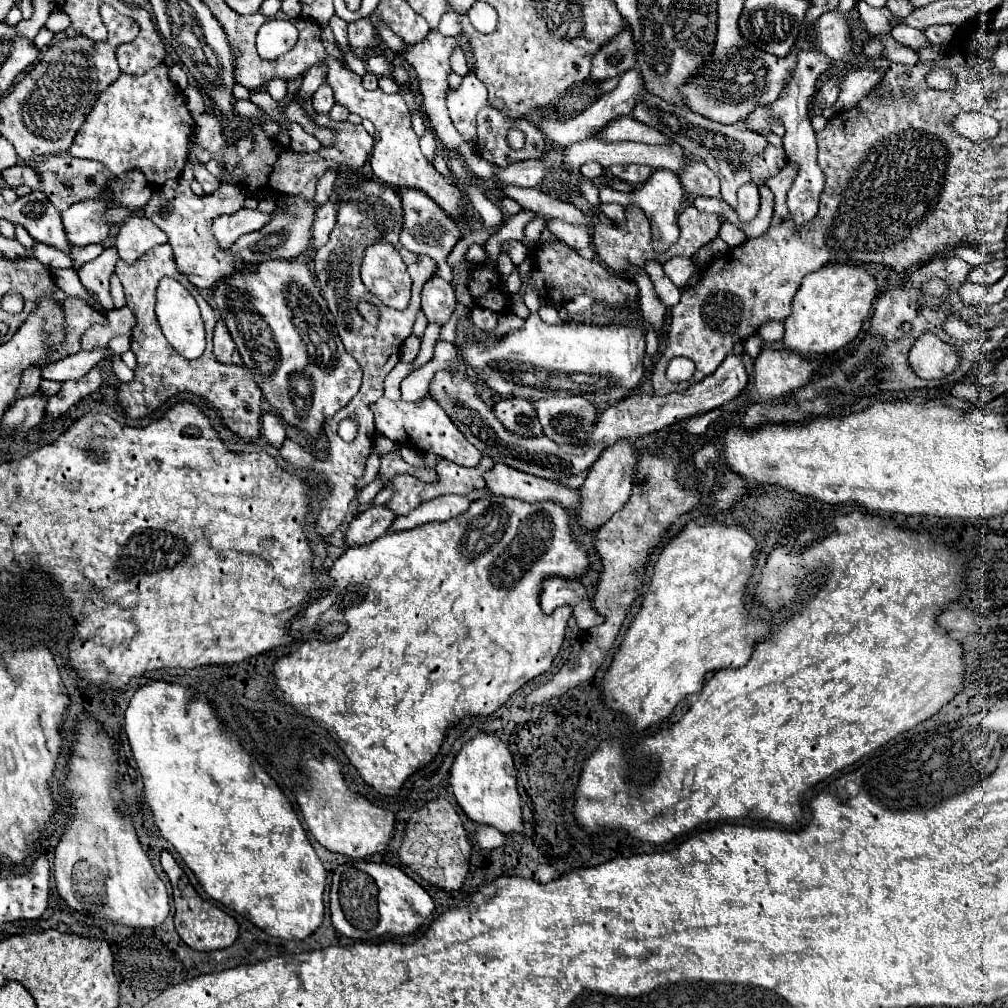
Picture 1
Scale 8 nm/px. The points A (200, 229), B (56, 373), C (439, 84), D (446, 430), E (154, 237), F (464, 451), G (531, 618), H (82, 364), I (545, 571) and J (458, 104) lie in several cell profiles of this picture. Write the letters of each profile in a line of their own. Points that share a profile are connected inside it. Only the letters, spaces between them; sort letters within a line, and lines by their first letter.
A
B H
C
D F
E
G I
J

